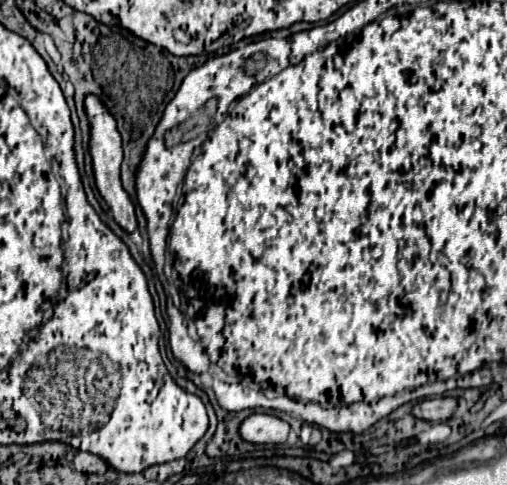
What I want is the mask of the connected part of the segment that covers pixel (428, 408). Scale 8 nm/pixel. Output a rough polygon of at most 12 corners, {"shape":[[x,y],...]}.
{"shape":[[456,398],[414,404],[414,418],[446,422],[458,408]]}

